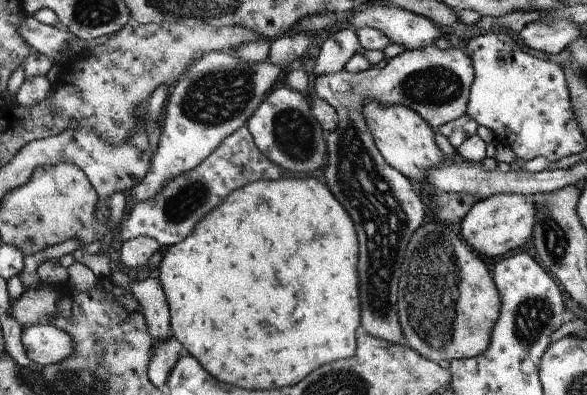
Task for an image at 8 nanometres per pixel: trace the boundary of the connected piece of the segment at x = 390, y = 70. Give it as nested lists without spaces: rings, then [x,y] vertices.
[[[429,45],[416,50],[405,50],[394,58],[387,59],[382,65],[371,66],[368,70],[356,74],[343,68],[337,73],[317,74],[313,81],[315,93],[332,105],[338,115],[338,126],[332,132],[326,133],[329,153],[327,153],[325,183],[351,215],[359,237],[360,325],[369,334],[388,342],[405,345],[398,318],[398,281],[403,253],[414,231],[425,219],[425,207],[410,179],[391,167],[377,149],[372,133],[368,130],[362,107],[367,100],[377,100],[378,104],[409,106],[437,130],[466,113],[473,78],[472,61],[464,50],[454,47],[440,49],[435,45]]]

